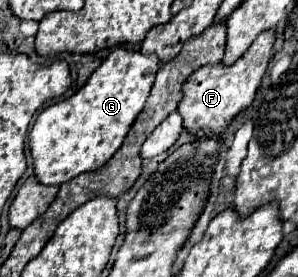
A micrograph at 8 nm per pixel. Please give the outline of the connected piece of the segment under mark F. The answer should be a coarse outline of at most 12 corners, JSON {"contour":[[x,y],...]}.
{"contour":[[263,31],[233,65],[203,65],[177,109],[187,131],[219,135],[251,105],[273,57]]}

